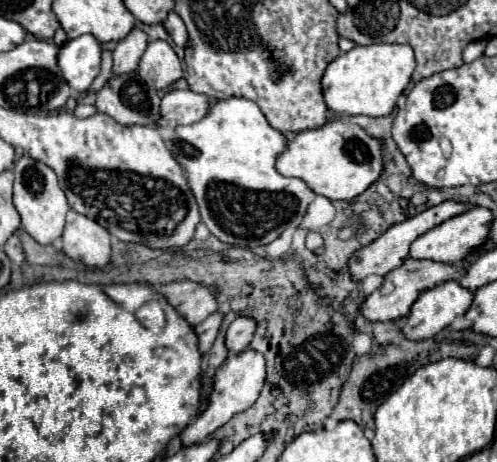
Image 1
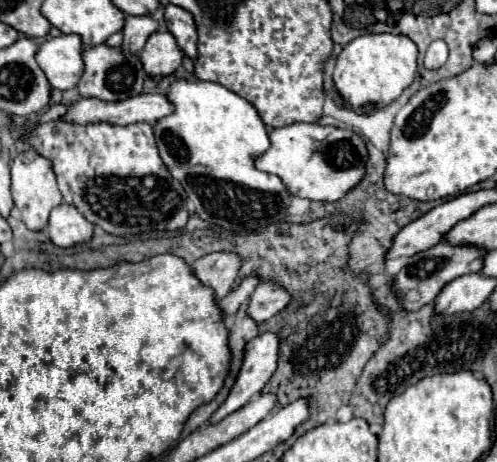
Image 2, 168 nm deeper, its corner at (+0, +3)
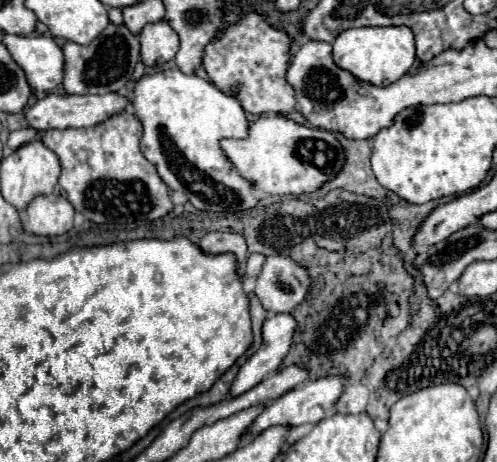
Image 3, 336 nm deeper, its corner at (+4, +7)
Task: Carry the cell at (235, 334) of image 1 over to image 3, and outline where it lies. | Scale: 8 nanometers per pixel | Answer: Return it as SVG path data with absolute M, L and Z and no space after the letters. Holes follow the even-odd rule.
M268 256L254 294L266 312L290 312L308 290L308 272L284 256Z

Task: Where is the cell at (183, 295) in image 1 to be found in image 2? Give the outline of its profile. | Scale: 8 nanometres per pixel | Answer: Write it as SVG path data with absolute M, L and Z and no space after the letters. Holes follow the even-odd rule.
M210 252L198 258L192 268L198 280L210 286L216 292L216 298L222 300L238 278L240 256L236 252Z

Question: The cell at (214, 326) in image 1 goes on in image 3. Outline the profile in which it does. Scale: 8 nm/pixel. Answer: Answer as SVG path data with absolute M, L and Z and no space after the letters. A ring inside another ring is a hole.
M250 254L248 256L248 262L246 262L246 278L256 278L258 274L260 274L260 270L262 270L262 264L264 264L264 258L266 256L262 256L262 254Z

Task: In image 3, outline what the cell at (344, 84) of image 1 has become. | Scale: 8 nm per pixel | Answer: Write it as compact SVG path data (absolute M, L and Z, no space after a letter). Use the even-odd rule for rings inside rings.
M406 26L388 28L350 28L334 42L334 62L338 68L350 72L356 80L372 86L388 86L404 76L414 64L414 36Z

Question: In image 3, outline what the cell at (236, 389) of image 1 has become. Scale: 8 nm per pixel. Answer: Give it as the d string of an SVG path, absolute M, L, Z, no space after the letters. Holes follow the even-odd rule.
M268 314L262 326L262 346L246 360L240 368L230 396L236 398L266 378L266 374L276 372L282 358L288 354L292 344L292 332L296 328L296 320L290 314Z

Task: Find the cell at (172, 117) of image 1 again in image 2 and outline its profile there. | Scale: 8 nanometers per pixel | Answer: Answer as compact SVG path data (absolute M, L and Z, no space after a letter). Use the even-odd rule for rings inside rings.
M140 94L116 102L80 98L78 102L68 104L68 112L62 116L62 120L70 124L96 124L96 122L120 126L134 122L154 124L156 120L168 116L172 110L174 108L164 94Z

